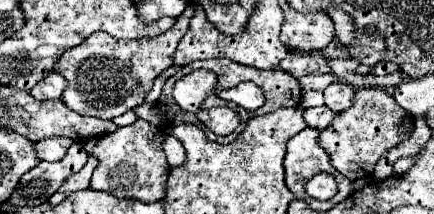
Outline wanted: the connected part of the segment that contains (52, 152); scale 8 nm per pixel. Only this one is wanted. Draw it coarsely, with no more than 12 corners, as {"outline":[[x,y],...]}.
{"outline":[[47,138],[35,144],[37,158],[57,162],[73,140]]}

